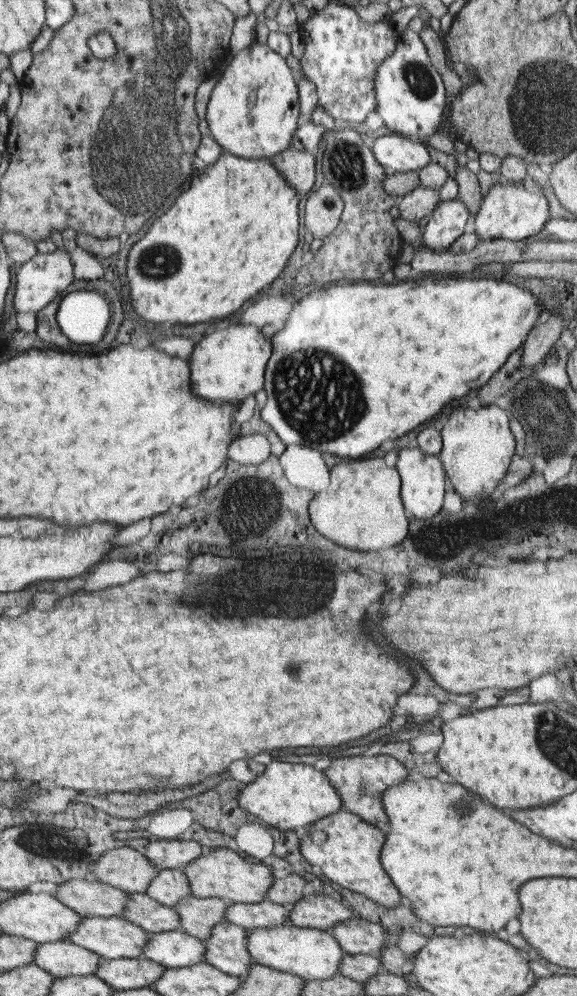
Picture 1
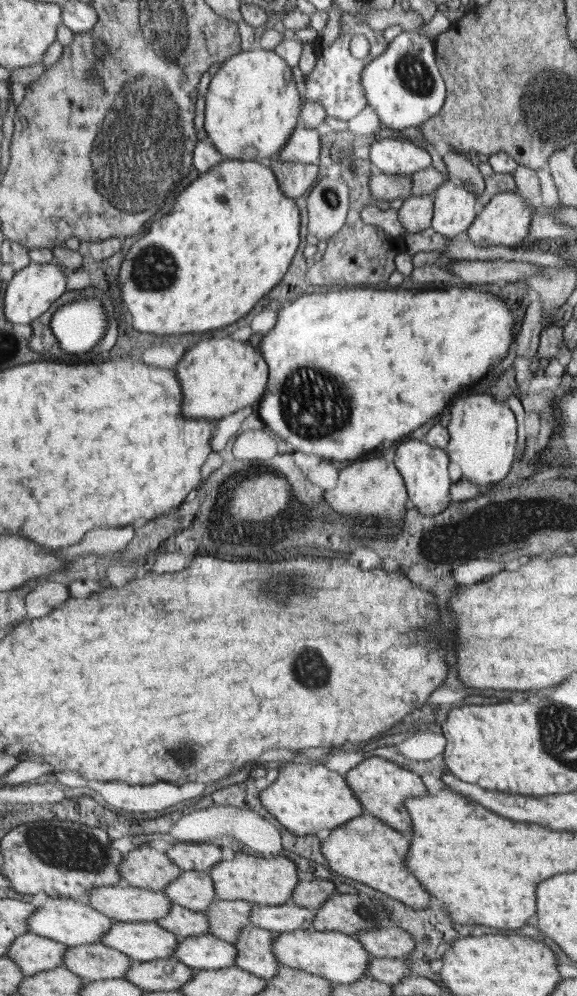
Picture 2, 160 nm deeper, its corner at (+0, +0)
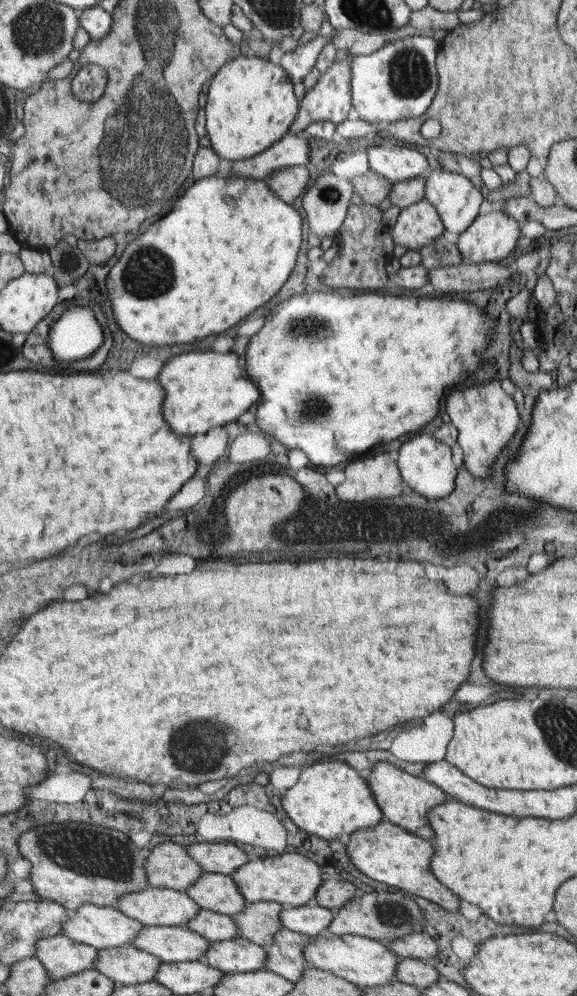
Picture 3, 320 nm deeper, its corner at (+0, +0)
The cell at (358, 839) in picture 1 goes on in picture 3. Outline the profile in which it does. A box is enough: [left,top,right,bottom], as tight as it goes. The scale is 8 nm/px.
[346,818,459,911]

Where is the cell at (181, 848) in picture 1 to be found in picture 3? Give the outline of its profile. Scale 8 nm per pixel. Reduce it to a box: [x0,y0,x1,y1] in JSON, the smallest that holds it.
[187,842,248,874]

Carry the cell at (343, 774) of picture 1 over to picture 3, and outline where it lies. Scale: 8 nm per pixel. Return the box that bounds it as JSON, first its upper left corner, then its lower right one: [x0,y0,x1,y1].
[365,762,447,838]

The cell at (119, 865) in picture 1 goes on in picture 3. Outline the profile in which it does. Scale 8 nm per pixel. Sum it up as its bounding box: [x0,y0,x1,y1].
[145,841,204,891]

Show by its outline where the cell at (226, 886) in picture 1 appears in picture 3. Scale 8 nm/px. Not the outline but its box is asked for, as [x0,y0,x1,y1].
[230,852,323,907]

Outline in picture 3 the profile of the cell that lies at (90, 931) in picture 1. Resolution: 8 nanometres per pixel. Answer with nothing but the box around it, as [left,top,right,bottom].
[130,926,210,963]

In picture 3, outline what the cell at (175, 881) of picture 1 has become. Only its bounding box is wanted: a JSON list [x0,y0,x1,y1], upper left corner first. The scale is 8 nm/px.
[185,873,247,917]

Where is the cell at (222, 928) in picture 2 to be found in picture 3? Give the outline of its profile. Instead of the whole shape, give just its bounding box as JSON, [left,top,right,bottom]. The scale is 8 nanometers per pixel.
[232,902,284,947]

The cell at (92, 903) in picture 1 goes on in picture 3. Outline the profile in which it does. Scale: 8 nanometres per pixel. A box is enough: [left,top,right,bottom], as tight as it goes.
[115,886,201,926]

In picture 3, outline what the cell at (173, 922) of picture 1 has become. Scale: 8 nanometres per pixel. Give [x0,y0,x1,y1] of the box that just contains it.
[185,909,239,941]

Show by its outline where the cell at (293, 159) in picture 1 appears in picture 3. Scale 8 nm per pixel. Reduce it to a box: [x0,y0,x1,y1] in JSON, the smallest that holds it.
[264,165,310,204]

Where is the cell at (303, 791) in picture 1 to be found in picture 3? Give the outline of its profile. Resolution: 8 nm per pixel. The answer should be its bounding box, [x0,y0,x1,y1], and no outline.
[282,761,384,840]

